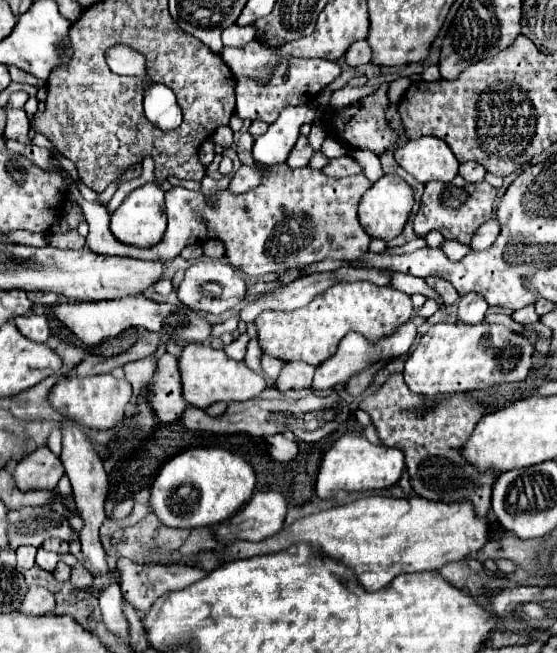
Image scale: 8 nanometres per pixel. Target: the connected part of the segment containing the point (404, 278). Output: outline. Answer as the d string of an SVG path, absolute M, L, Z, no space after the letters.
M394 273L394 275L392 275L392 281L390 281L390 285L392 285L394 289L398 289L398 291L404 291L404 293L408 293L408 295L422 293L422 295L426 295L426 297L432 297L432 299L436 299L436 301L442 305L442 299L440 299L440 297L434 293L434 289L430 289L430 287L426 285L426 281L424 281L424 279L420 279L420 277L412 277L412 275Z

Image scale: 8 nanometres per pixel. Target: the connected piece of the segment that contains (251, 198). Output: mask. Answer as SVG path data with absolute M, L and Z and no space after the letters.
M12 141L8 149L18 155L26 155L26 159L30 159L36 167L58 173L64 179L68 189L66 197L78 203L90 225L86 243L94 253L170 263L186 245L202 245L208 239L220 239L226 245L226 257L230 265L244 271L246 275L262 277L282 269L300 269L322 259L356 259L368 249L372 241L372 237L358 223L358 201L370 187L370 181L364 175L334 179L310 167L290 171L290 167L282 163L268 167L268 177L252 191L234 195L228 189L222 189L216 193L214 203L210 203L202 191L172 187L166 191L168 229L164 237L152 247L138 249L134 245L120 243L110 233L108 211L100 203L86 201L80 195L70 175L52 165L52 153L48 149L36 145L26 147L18 141Z

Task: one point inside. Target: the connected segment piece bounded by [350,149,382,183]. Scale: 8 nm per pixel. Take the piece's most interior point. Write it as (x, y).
(368, 161)

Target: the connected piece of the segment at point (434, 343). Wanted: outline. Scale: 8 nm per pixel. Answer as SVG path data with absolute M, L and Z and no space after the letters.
M434 325L430 327L418 347L410 353L404 367L404 381L410 391L418 395L440 393L466 393L486 389L498 383L516 383L526 379L532 369L534 337L526 333L514 333L502 325Z

